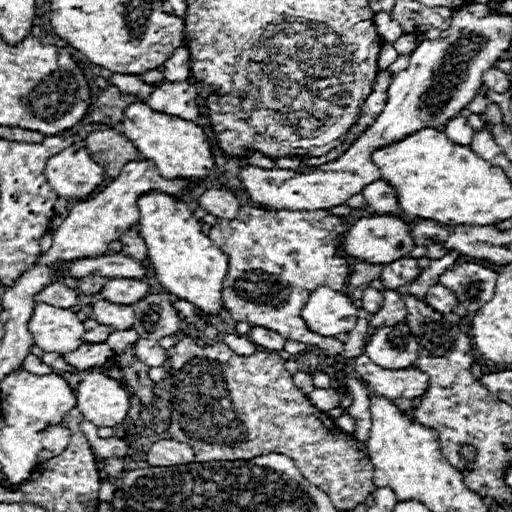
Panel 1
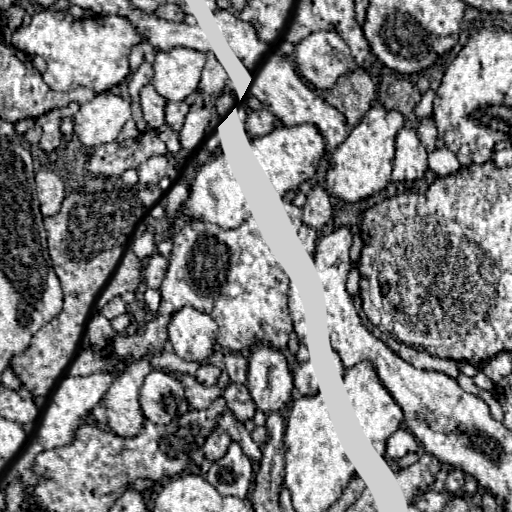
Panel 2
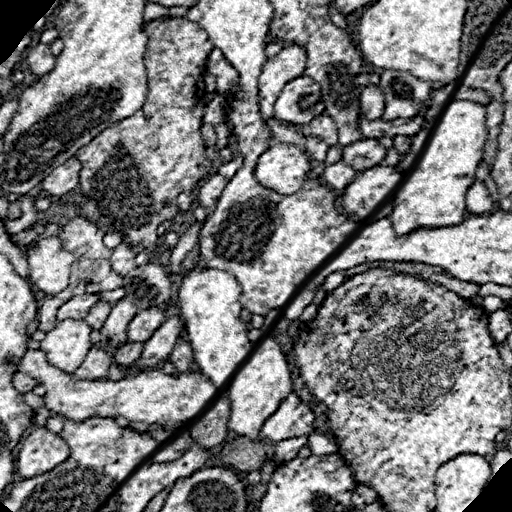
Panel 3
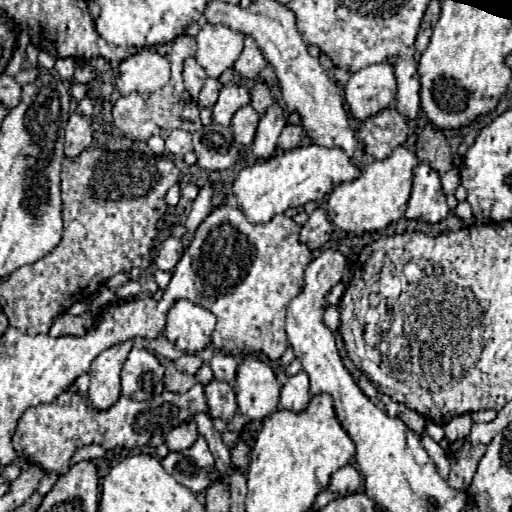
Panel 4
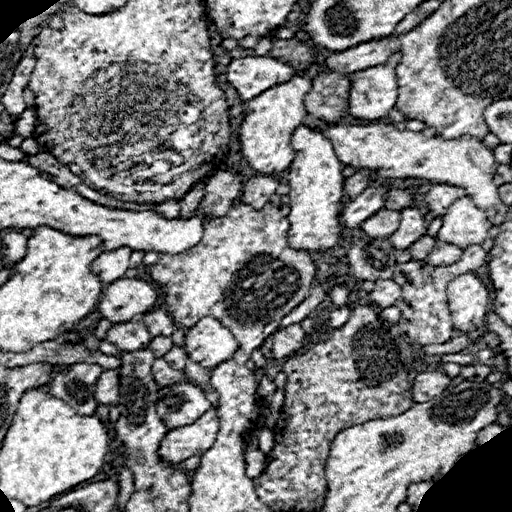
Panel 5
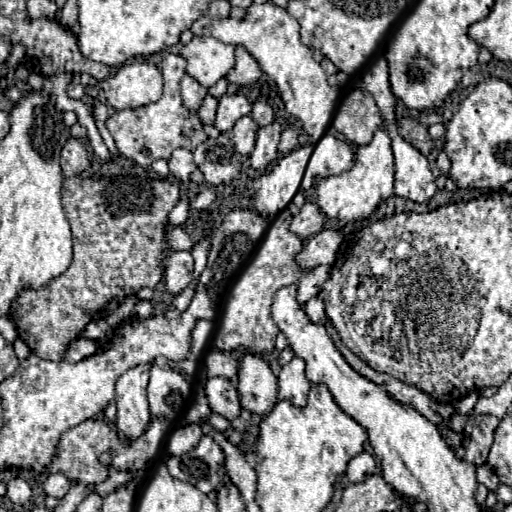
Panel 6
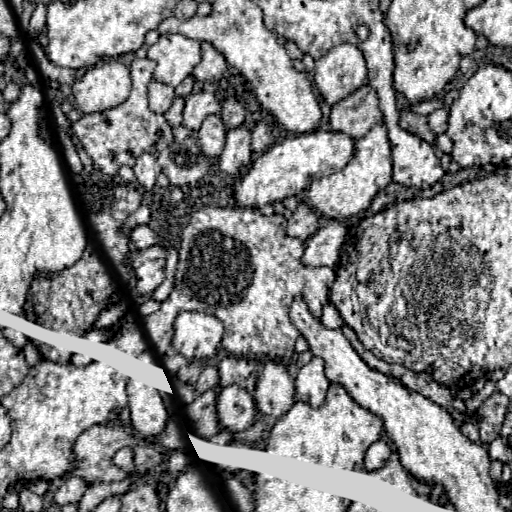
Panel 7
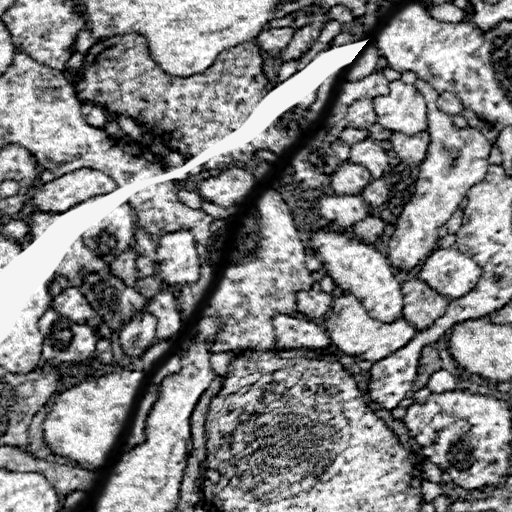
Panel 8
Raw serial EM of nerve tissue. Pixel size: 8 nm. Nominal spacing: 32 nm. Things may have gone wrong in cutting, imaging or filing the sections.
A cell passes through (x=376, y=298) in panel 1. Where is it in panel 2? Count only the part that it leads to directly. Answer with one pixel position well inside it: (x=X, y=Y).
(x=208, y=375)

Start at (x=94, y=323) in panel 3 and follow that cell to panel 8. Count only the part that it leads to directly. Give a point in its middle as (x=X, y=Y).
(x=349, y=135)

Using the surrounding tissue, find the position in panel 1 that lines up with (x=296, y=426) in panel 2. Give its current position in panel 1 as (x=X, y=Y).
(x=429, y=210)

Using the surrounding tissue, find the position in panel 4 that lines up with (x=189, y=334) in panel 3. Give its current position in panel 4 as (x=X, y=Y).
(x=277, y=155)

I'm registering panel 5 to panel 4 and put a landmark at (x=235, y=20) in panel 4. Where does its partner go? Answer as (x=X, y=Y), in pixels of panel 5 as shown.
(x=484, y=197)

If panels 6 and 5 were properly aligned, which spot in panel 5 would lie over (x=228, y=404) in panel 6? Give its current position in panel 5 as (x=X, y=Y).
(x=119, y=333)

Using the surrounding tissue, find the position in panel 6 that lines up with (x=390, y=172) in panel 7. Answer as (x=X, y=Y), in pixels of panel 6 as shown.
(x=392, y=183)

